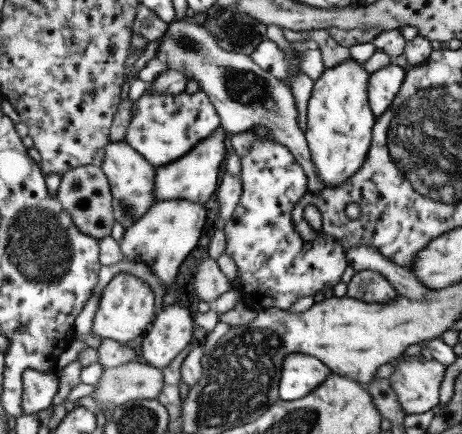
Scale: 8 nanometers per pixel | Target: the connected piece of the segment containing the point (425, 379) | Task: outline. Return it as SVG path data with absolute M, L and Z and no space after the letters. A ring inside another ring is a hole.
M426 355L423 360L407 356L404 360L391 362L395 366L388 382L405 415L422 414L437 406L439 385L445 371L442 363Z

